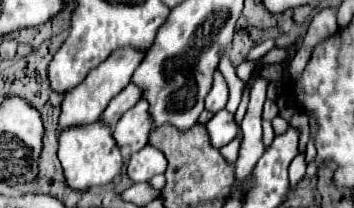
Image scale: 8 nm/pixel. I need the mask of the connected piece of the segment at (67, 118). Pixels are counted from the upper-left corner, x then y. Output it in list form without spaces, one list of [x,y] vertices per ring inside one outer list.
[[[118,48],[116,52],[112,52],[104,64],[100,64],[98,68],[94,68],[92,72],[88,72],[88,76],[70,92],[64,94],[62,100],[62,114],[60,114],[60,126],[74,126],[74,124],[90,124],[96,122],[104,108],[108,106],[108,102],[130,82],[134,70],[140,66],[140,62],[144,60],[146,52],[138,50],[138,48]]]

